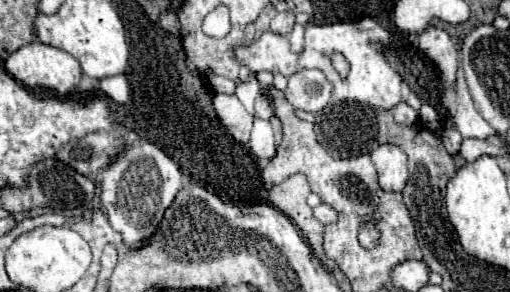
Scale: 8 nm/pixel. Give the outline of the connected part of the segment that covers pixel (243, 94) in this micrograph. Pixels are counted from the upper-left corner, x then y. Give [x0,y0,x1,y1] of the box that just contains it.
[236,74,260,113]

